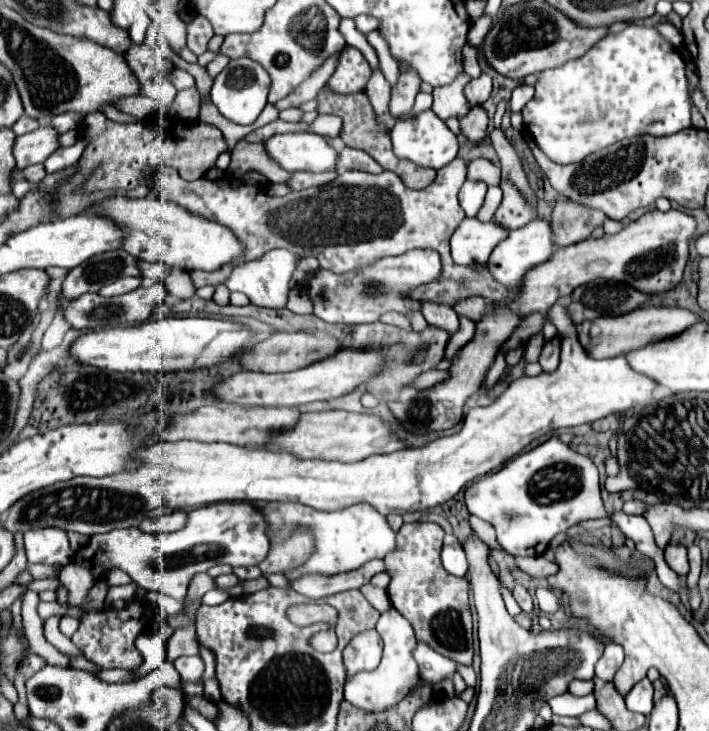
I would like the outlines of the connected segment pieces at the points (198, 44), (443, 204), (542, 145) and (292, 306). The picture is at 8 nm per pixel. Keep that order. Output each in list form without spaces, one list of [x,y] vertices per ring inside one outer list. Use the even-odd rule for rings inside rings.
[[[196,16],[190,24],[188,24],[188,48],[198,56],[202,52],[206,52],[208,48],[208,40],[214,36],[214,30],[210,26],[210,22],[204,16]]]
[[[456,157],[446,168],[438,170],[436,180],[424,190],[406,188],[394,172],[384,170],[382,174],[366,174],[346,170],[326,186],[276,198],[268,196],[262,188],[246,186],[246,182],[240,182],[238,178],[198,178],[188,182],[180,178],[174,168],[160,166],[150,178],[150,190],[164,202],[174,202],[196,216],[216,220],[230,228],[244,248],[244,258],[258,258],[272,248],[286,248],[300,256],[316,256],[320,268],[346,274],[370,266],[380,258],[400,256],[412,248],[432,248],[442,260],[440,280],[414,288],[410,292],[412,300],[432,300],[454,306],[468,296],[482,296],[498,304],[510,302],[506,286],[496,282],[488,268],[472,270],[454,264],[450,258],[450,236],[464,218],[458,204],[458,190],[464,178],[466,162]]]
[[[630,24],[620,34],[598,40],[584,56],[540,72],[534,98],[524,106],[524,124],[538,148],[558,164],[582,162],[586,156],[632,136],[670,136],[690,128],[690,100],[684,60],[680,52],[652,26]]]
[[[302,286],[292,288],[286,308],[288,308],[288,310],[292,310],[294,314],[312,314],[312,312],[314,312],[312,300],[308,298],[308,294],[306,294],[306,290],[304,290]]]

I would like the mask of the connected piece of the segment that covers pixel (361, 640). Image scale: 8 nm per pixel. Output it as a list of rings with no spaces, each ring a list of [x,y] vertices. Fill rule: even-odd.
[[[364,630],[344,648],[344,666],[346,678],[362,672],[374,670],[380,664],[382,656],[382,638],[376,630]]]

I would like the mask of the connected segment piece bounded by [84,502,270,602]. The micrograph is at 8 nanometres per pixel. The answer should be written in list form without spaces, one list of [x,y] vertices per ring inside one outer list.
[[[218,502],[214,506],[202,506],[198,510],[190,510],[188,516],[188,526],[178,532],[170,534],[150,534],[142,532],[140,528],[118,528],[106,534],[96,534],[90,538],[90,544],[86,546],[84,562],[88,562],[94,578],[102,578],[102,572],[110,568],[120,568],[124,570],[140,588],[144,590],[154,590],[160,594],[166,594],[178,602],[184,602],[188,584],[194,574],[206,572],[208,568],[216,564],[232,564],[232,566],[258,566],[270,548],[268,536],[268,522],[262,516],[262,510],[258,510],[250,502]]]

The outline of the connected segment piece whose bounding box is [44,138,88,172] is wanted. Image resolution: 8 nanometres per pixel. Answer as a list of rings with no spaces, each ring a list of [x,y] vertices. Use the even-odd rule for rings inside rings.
[[[82,138],[78,140],[74,146],[68,146],[68,148],[58,148],[46,162],[44,162],[44,168],[46,172],[54,172],[54,170],[62,170],[66,166],[72,166],[74,162],[80,160],[84,148],[88,146],[88,140]]]

